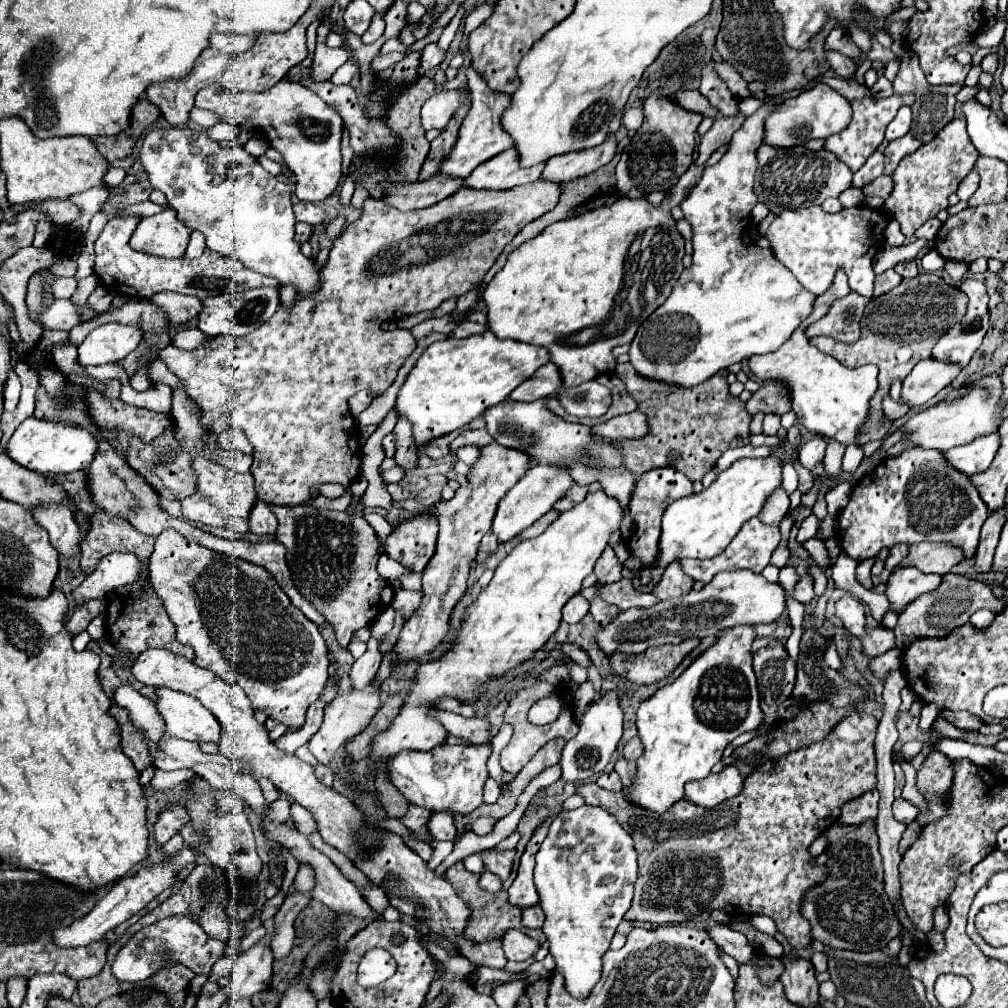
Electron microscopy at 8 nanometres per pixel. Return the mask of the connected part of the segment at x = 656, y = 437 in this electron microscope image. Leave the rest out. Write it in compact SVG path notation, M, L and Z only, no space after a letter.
M617 363L615 375L619 375L629 395L647 415L649 425L649 433L641 439L611 441L613 447L621 451L625 467L633 475L643 475L651 469L673 467L677 471L683 471L685 475L691 475L691 481L695 483L715 467L723 451L727 451L729 447L747 445L751 415L747 413L745 403L729 393L727 373L729 371L725 369L695 387L679 387L643 377L631 367L631 363Z

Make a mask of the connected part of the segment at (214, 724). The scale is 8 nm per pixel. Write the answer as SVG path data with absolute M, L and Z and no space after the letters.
M167 687L155 689L155 707L165 721L163 739L185 739L185 741L215 741L221 739L221 727L215 715L203 707L193 695L173 691Z

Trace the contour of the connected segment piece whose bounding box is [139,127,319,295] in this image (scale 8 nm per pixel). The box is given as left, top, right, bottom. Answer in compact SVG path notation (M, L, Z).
M171 127L171 129L151 129L141 145L139 159L149 175L153 189L159 189L167 195L167 203L177 211L177 217L187 223L191 229L197 229L205 235L207 247L221 255L239 259L245 267L273 277L281 287L293 285L297 293L313 295L319 291L319 269L313 259L301 253L299 243L295 241L295 215L291 209L291 189L289 183L281 181L267 173L255 157L249 157L239 145L219 145L209 139L205 131L193 131L189 127Z

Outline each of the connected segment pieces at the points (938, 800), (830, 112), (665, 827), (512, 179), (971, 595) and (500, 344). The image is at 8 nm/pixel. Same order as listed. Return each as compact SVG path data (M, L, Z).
M931 729L931 741L929 741L929 755L925 757L921 769L917 771L915 787L927 801L927 807L919 811L917 823L923 829L925 825L941 819L949 811L951 803L951 787L953 787L953 759L949 759L945 753L939 753L937 745L943 739L943 735L935 729Z
M819 83L809 91L801 91L799 95L785 99L777 107L775 115L771 115L765 123L763 143L773 147L795 147L807 139L827 139L829 135L843 131L847 123L851 123L851 113L851 103L843 95L839 95L829 85Z
M853 711L851 715L847 715L833 731L831 735L825 739L825 741L819 741L811 747L805 747L805 749L799 749L799 751L793 751L793 753L787 753L785 757L781 757L781 767L779 767L779 761L775 761L775 769L769 771L769 773L761 773L761 771L753 771L751 775L745 777L745 783L743 783L743 791L723 803L719 803L717 807L713 809L703 809L703 807L697 807L695 803L687 801L687 799L679 799L677 803L671 805L671 809L667 809L665 813L657 815L655 811L649 811L649 809L643 809L643 807L637 807L633 805L625 795L623 791L607 791L607 789L601 789L597 783L585 783L577 789L579 795L583 795L585 803L587 805L599 805L599 807L605 807L609 809L621 823L621 827L625 831L631 833L633 841L635 841L635 851L639 855L639 877L637 877L637 883L635 883L635 895L633 895L633 903L629 907L629 911L625 913L625 919L631 919L631 921L651 921L651 923L683 923L683 921L693 921L693 923L705 923L709 921L709 913L713 909L719 909L719 911L725 911L727 915L731 917L737 917L737 915L769 915L775 923L777 923L777 929L787 937L789 945L795 947L795 949L801 949L801 947L807 947L809 941L811 941L811 931L809 931L809 923L801 917L799 913L799 903L805 895L805 889L815 885L815 883L821 883L825 879L825 867L815 867L811 865L811 855L807 853L807 847L823 833L827 831L827 827L831 827L833 821L839 819L841 815L841 807L843 803L863 795L865 791L871 791L875 789L877 785L877 779L875 779L875 735L877 735L877 719L873 715L867 715L863 711Z
M515 147L491 157L487 163L481 163L467 179L465 185L473 189L511 189L517 185L533 183L541 177L545 163L533 167L521 167L519 153Z
M947 573L947 575L943 575L943 583L935 591L923 593L919 599L911 601L901 611L899 623L895 627L897 647L903 647L903 643L907 643L907 639L915 639L915 635L919 635L919 637L947 635L951 629L961 627L963 623L967 623L969 617L975 611L987 607L987 609L993 609L993 611L999 613L999 611L1003 611L1005 605L1007 605L1007 599L995 599L995 595L991 593L991 587L987 583Z
M489 329L465 339L447 337L445 341L431 343L419 357L397 395L395 409L411 421L415 443L425 445L439 435L467 425L487 407L505 401L517 385L549 361L551 353L545 347L499 339Z

